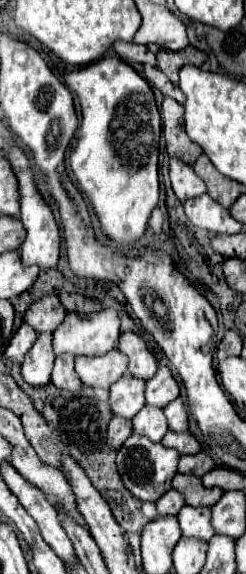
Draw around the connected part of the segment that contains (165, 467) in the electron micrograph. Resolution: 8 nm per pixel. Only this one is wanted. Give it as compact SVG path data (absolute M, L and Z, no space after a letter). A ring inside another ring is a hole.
M140 434L130 436L122 444L122 448L118 450L118 456L116 456L118 472L122 476L124 486L142 502L144 500L156 502L172 488L170 482L176 474L178 460L180 460L180 454L174 448L166 448L162 442L152 442L148 436L140 436Z

